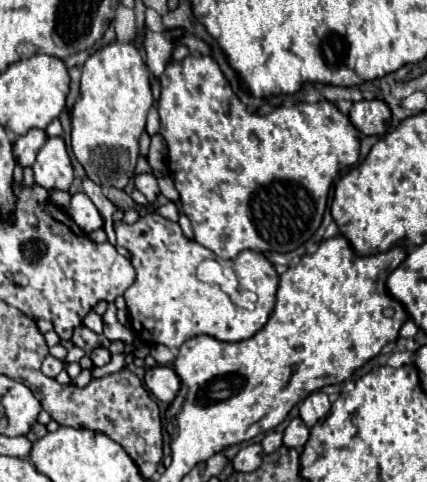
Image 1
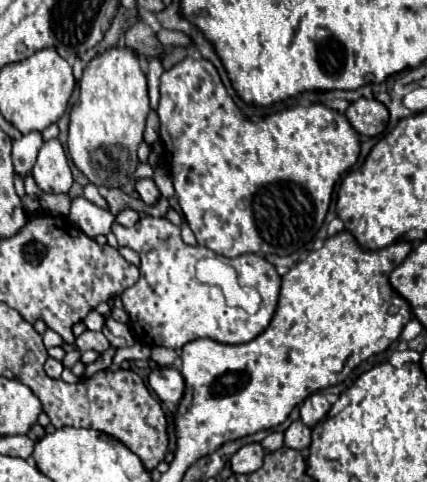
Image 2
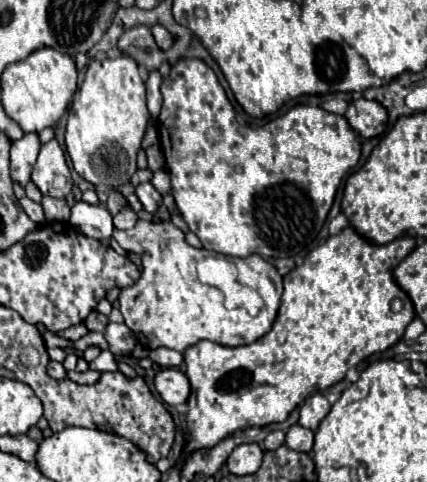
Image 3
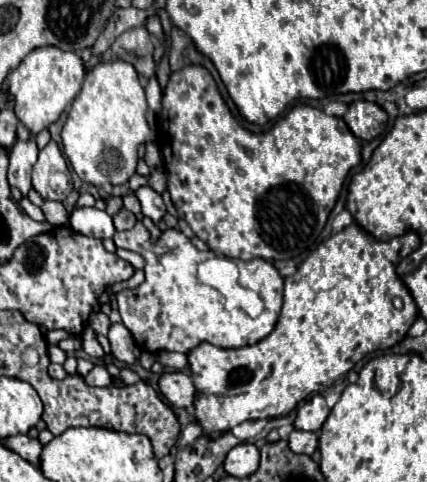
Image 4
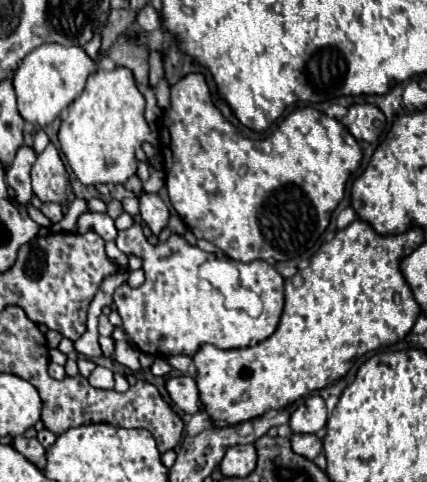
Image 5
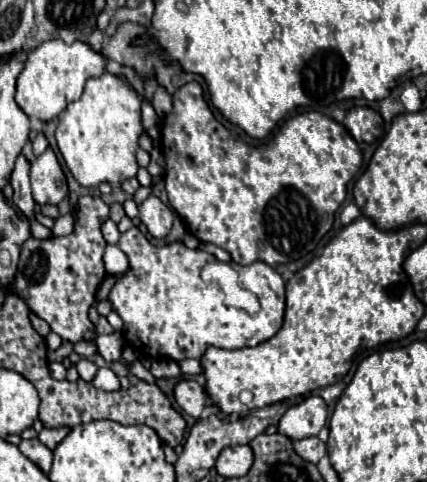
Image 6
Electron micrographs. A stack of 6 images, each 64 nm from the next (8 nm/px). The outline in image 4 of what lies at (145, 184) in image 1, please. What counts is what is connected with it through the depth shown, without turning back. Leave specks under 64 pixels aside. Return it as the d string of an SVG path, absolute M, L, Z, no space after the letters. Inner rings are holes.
M142 186L142 188L136 192L136 196L138 196L140 204L142 204L142 214L144 214L146 218L150 218L154 224L158 224L158 222L164 218L164 214L166 214L166 206L164 206L160 194L154 192L154 190L148 188L148 186Z

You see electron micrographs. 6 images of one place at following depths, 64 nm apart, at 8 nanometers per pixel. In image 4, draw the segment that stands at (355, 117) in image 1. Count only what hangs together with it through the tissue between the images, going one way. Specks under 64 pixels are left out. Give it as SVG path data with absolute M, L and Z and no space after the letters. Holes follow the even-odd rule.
M360 100L350 104L348 112L344 114L344 122L348 124L348 128L356 138L374 140L386 130L388 116L378 104Z

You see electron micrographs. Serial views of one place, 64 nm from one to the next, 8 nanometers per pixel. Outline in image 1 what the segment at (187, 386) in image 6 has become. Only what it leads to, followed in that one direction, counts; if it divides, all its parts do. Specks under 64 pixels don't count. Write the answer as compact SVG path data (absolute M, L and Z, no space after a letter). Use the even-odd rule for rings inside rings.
M154 366L146 372L144 376L144 382L148 386L148 390L160 400L160 402L166 402L170 404L178 390L180 390L180 378L176 376L174 368L170 366Z

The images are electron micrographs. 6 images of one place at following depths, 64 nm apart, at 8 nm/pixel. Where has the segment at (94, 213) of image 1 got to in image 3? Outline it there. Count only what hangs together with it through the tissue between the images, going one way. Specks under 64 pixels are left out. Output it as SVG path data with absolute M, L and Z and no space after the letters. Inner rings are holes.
M76 202L72 208L70 224L78 228L84 236L96 240L108 240L112 236L113 217L102 206L92 206L86 202Z

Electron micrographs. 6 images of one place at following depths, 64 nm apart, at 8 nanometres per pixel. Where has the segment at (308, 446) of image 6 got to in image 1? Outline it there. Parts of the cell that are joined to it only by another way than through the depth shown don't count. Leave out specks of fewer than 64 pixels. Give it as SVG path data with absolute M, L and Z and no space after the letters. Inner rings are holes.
M294 418L294 420L288 424L288 428L284 430L284 444L286 444L288 448L302 450L304 444L308 442L308 438L310 438L310 430L308 430L308 426L306 426L300 418Z

